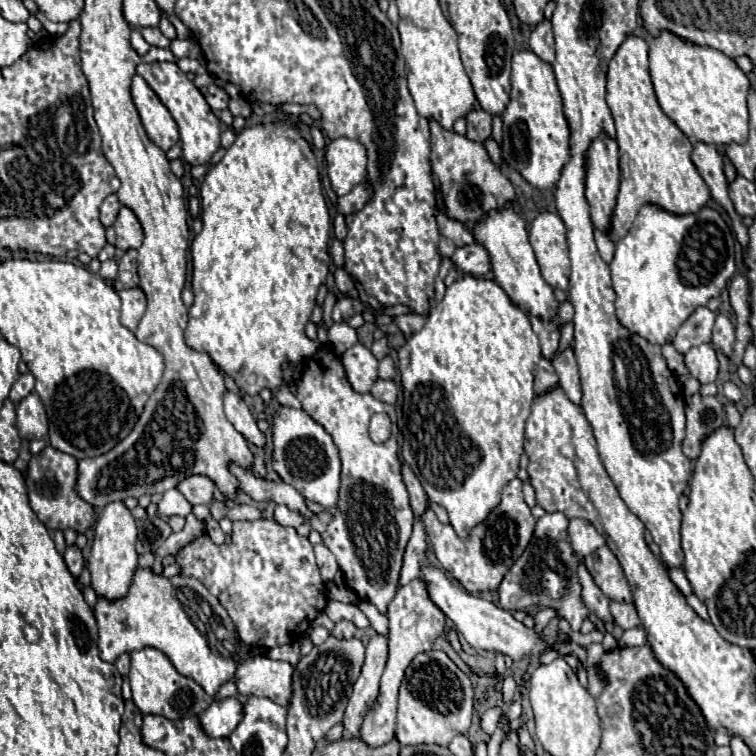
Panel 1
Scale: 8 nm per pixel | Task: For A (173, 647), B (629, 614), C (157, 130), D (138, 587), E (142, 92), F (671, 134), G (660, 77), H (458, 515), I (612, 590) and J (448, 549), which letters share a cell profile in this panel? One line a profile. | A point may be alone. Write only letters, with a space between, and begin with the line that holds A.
A D
B
C E
F
G
H
I
J

